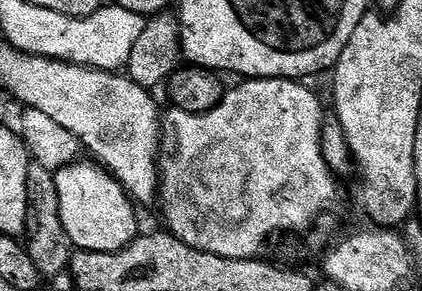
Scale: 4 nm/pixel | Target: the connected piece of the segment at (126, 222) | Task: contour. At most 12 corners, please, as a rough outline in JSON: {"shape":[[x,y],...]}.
{"shape":[[111,171],[55,172],[73,248],[120,251],[138,234],[134,200]]}

